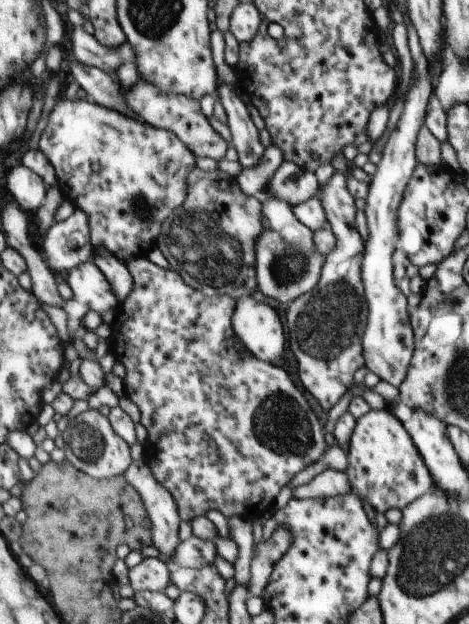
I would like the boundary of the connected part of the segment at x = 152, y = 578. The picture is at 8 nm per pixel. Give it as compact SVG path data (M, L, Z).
M143 558L142 561L128 569L128 584L134 593L143 591L164 591L168 586L168 568L158 558Z

